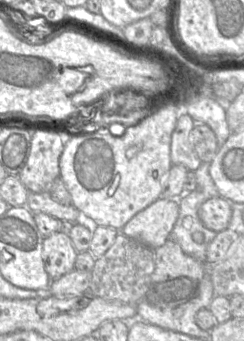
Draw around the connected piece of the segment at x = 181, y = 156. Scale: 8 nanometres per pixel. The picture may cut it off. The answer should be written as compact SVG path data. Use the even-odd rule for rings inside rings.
M181 113L177 119L171 138L171 162L195 171L203 163L197 156L192 143L194 120L187 114Z

